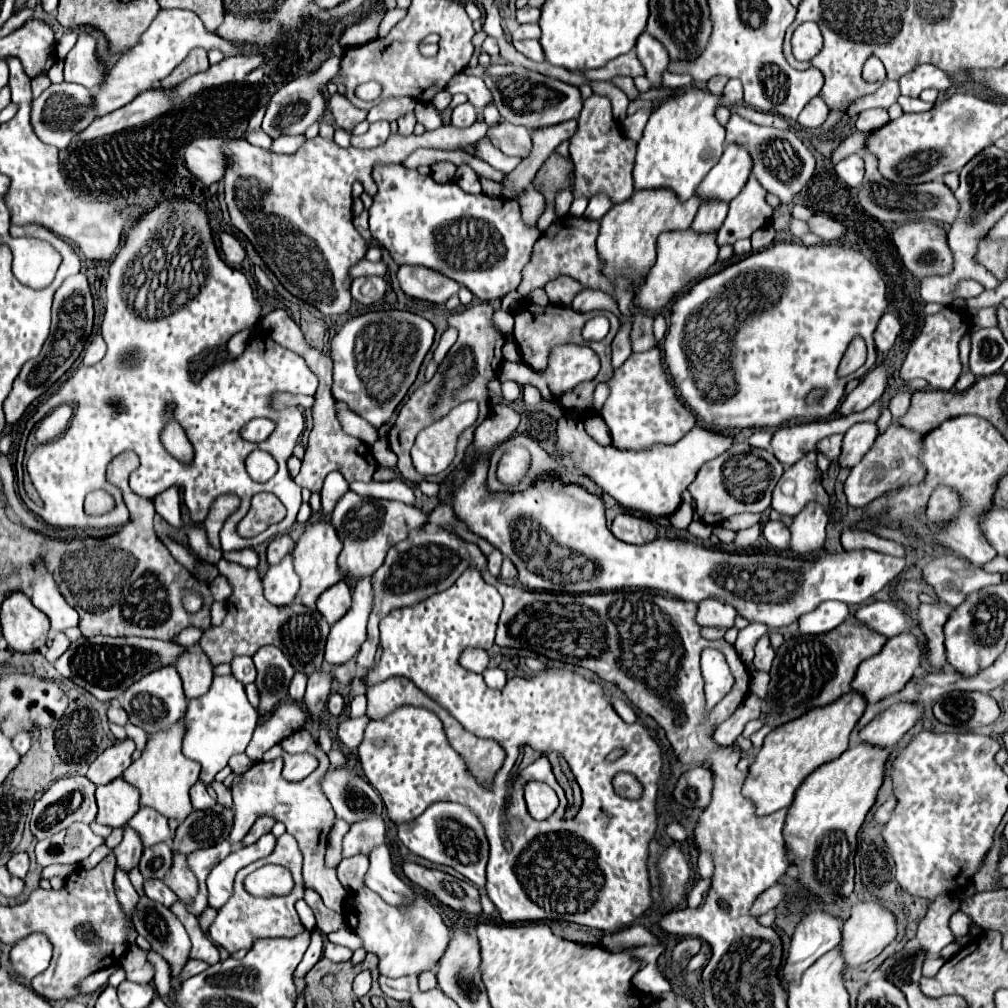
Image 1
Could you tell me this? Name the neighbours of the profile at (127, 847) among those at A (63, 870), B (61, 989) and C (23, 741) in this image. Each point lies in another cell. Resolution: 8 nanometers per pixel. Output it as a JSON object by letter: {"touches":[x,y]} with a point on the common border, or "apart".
{"A":"apart","B":{"touches":[115,858]},"C":"apart"}

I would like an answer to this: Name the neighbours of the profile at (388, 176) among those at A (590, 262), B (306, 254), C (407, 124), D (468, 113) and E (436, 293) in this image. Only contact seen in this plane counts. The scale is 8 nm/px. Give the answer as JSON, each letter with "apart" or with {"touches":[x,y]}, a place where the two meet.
{"A":{"touches":[529,261]},"B":{"touches":[372,176]},"C":"apart","D":"apart","E":{"touches":[433,269]}}

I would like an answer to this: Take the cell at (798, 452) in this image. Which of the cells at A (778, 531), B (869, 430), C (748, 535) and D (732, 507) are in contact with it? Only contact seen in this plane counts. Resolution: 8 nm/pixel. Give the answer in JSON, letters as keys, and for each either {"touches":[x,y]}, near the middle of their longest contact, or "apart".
{"A":"apart","B":{"touches":[858,421]},"C":"apart","D":{"touches":[777,459]}}

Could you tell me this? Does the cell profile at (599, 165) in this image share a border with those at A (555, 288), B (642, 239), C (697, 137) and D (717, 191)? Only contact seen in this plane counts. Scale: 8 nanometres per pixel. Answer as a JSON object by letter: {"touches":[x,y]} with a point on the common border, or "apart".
{"A":"apart","B":{"touches":[625,199]},"C":{"touches":[633,167]},"D":"apart"}

